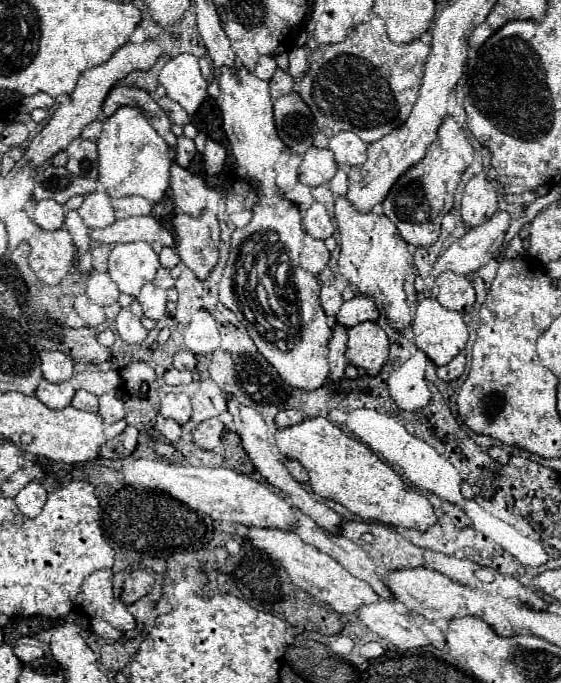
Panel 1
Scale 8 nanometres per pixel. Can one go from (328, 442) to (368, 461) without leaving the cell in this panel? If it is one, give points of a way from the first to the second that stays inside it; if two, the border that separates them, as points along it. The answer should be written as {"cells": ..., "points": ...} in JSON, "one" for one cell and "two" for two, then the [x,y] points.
{"cells":"one","points":[[348,463]]}

